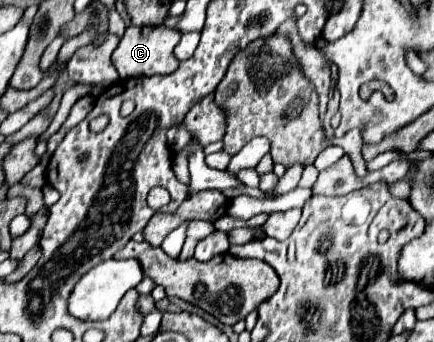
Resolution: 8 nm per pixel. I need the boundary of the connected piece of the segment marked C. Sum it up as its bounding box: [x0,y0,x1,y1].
[113,25,181,79]

